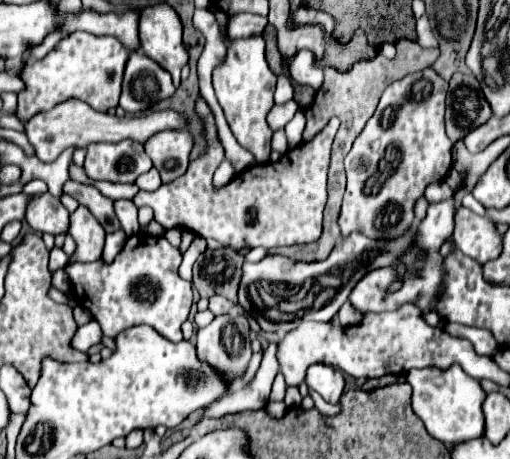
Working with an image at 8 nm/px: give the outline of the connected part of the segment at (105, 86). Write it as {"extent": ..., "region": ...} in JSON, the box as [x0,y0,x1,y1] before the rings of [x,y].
{"extent":[18,32,130,120],"region":[[[72,32],[50,54],[46,54],[42,60],[32,62],[22,72],[26,90],[18,94],[18,118],[28,120],[34,114],[50,110],[68,98],[80,98],[100,112],[116,108],[128,56],[130,52],[126,50],[126,46],[114,36]]]}

